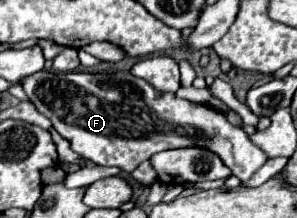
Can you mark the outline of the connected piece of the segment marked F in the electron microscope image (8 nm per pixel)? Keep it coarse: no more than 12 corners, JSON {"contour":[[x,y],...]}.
{"contour":[[129,71],[19,83],[85,159],[131,173],[195,145],[247,181],[267,155],[221,111]]}

